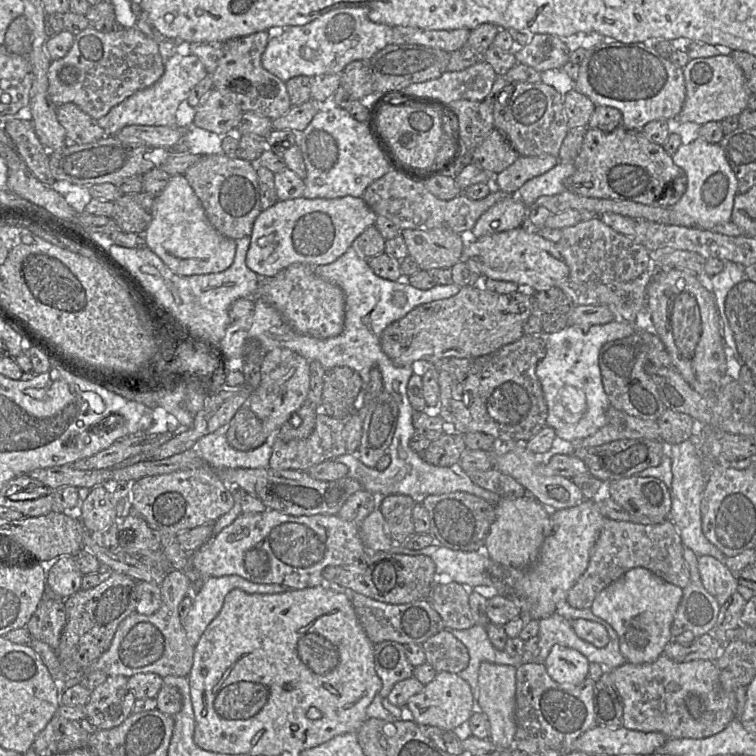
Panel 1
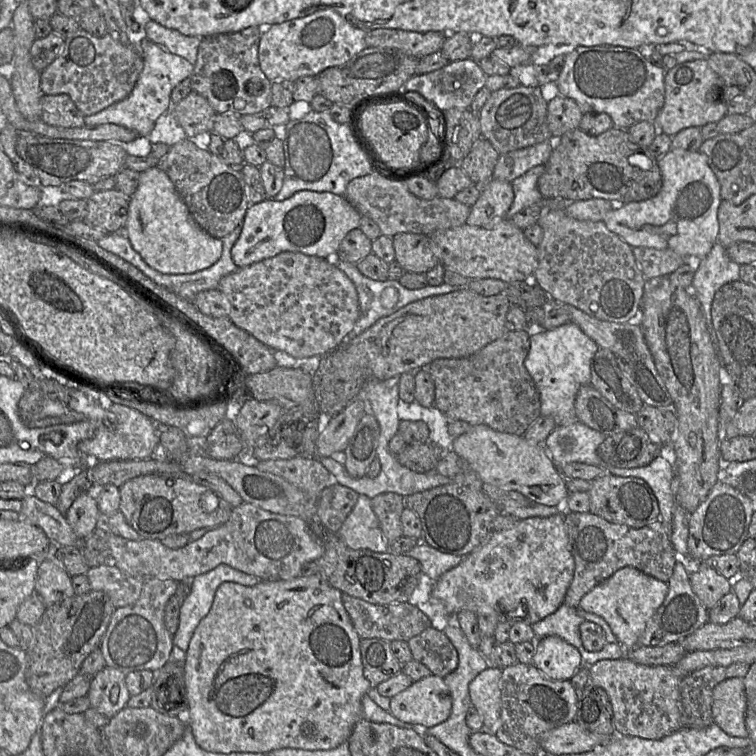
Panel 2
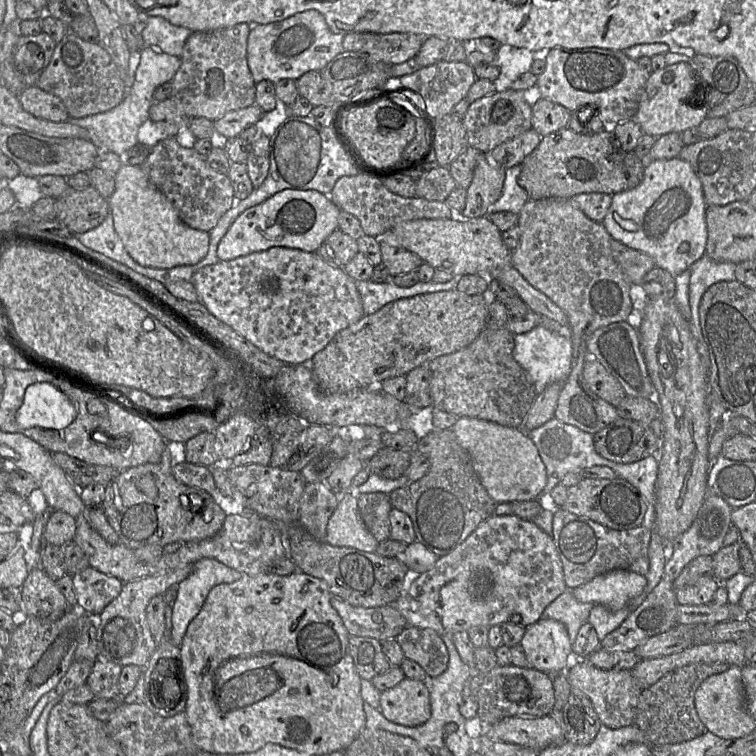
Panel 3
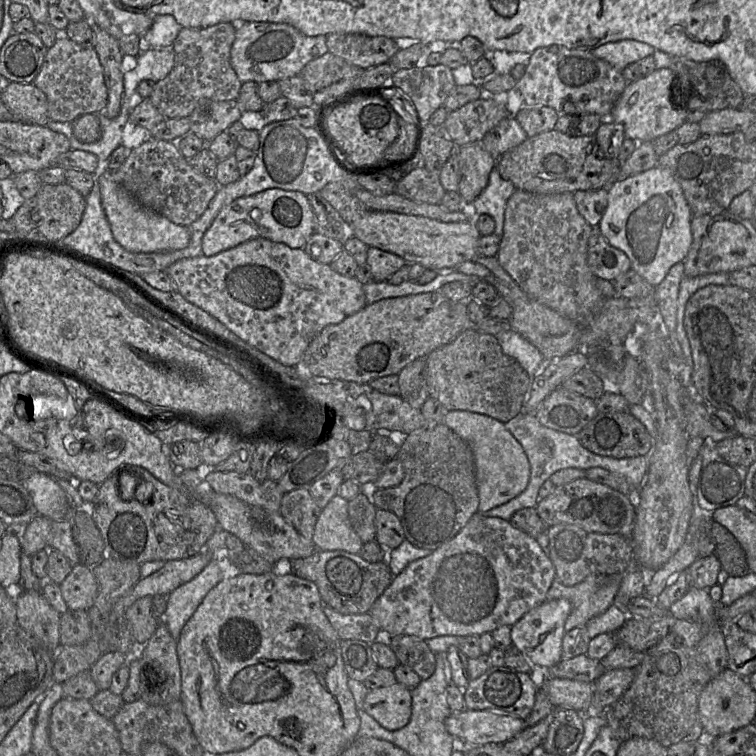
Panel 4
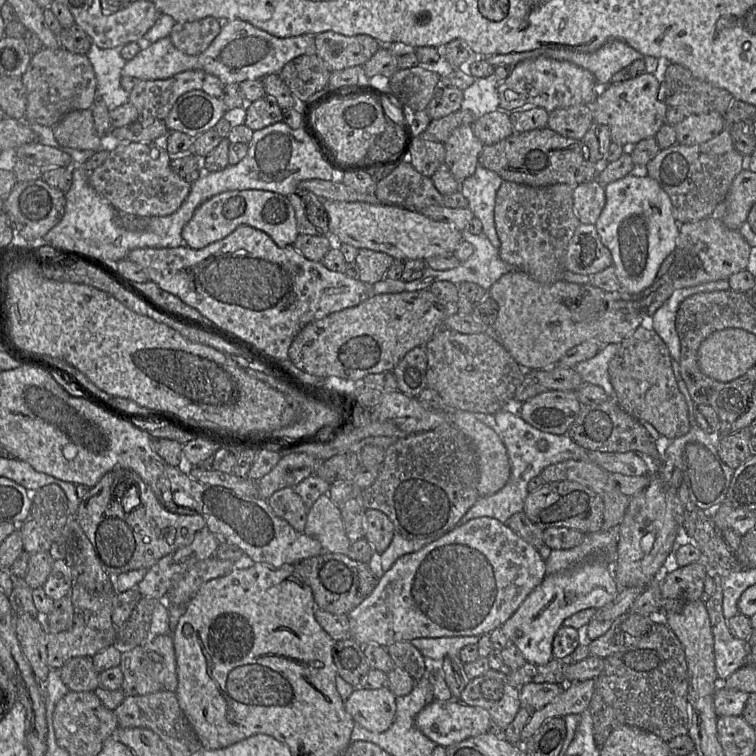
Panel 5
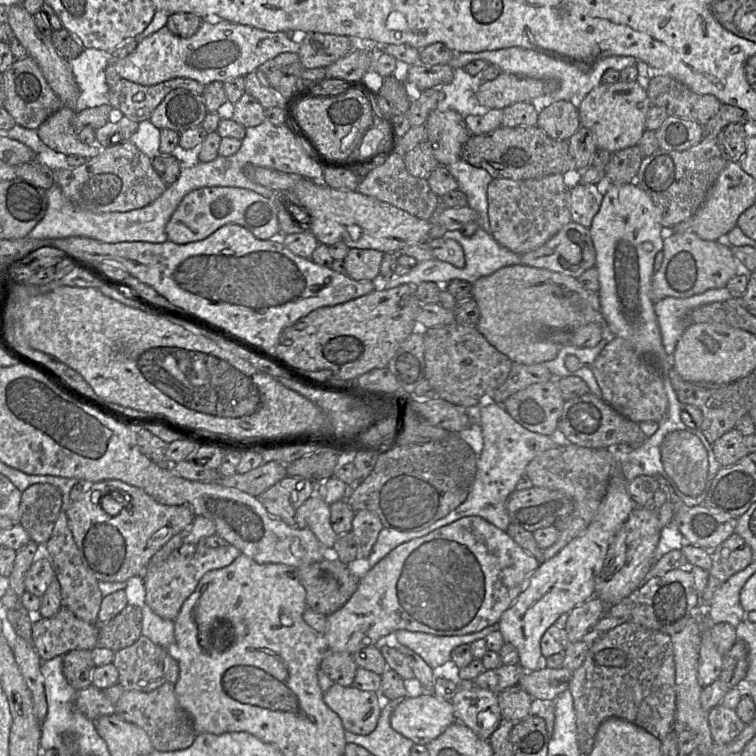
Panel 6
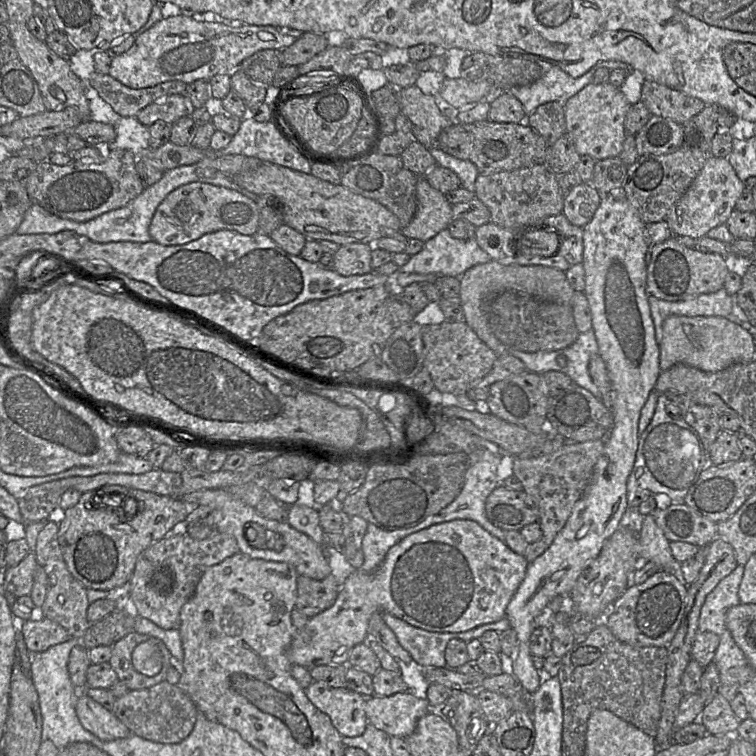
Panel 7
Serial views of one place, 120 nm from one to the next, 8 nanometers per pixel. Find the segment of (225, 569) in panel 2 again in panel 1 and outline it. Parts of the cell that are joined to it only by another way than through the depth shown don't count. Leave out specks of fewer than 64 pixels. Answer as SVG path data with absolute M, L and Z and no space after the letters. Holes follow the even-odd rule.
M238 575L205 579L184 620L184 629L192 646L197 645L207 626L221 611L225 596L236 588L249 594L276 594L287 590L297 590L277 584L253 583Z

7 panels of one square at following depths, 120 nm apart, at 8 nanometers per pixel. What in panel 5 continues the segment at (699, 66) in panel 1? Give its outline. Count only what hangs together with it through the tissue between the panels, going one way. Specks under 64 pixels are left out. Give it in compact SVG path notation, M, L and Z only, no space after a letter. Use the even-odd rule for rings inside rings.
M647 72L599 89L599 94L590 105L594 123L606 125L610 129L612 142L625 148L630 148L644 139L655 137L659 129L666 124L668 108L658 99L659 89L659 75Z

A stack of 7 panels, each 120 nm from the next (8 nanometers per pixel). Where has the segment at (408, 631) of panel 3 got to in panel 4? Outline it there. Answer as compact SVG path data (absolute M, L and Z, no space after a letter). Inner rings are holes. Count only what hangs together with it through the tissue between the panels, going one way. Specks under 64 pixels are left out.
M409 635L389 637L389 646L399 664L410 667L422 680L428 679L436 669L436 654L425 640Z

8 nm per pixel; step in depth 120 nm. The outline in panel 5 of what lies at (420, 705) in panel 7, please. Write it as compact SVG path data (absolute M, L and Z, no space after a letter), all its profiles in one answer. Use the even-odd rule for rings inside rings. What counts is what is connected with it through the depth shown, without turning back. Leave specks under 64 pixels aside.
M434 700L418 713L415 725L437 746L442 747L493 731L488 711L458 700Z

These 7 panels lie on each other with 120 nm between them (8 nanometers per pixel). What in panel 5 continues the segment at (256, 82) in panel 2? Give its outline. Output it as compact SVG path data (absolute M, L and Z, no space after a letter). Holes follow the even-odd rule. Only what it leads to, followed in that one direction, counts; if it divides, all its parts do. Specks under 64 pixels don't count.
M213 17L192 22L177 22L170 32L172 44L187 55L204 52L221 31L222 23ZM187 70L170 78L160 80L141 80L129 92L129 103L138 111L140 119L165 119L177 99L192 90L201 90L213 97L221 97L224 84L214 75L202 70Z

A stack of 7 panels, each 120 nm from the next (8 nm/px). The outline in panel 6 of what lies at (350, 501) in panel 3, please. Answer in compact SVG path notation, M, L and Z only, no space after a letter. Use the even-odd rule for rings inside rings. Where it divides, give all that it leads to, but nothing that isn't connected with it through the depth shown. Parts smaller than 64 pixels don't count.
M313 494L304 504L296 509L296 526L310 530L322 546L331 551L338 535L330 523L330 505L317 494Z

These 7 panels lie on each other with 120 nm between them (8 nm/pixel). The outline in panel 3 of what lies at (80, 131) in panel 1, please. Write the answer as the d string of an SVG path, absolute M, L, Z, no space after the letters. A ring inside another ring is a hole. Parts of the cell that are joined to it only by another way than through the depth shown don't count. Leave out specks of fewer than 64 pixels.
M36 85L26 86L18 95L23 109L35 117L51 122L66 122L69 114L62 100Z

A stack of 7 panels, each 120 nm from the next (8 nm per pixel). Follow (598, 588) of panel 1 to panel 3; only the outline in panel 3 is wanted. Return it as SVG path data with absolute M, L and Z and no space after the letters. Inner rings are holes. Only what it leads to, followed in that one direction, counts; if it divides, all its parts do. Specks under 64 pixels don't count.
M558 508L554 514L552 532L567 589L573 590L613 570L628 570L643 576L649 570L648 549L652 530L647 525L614 530L587 517Z

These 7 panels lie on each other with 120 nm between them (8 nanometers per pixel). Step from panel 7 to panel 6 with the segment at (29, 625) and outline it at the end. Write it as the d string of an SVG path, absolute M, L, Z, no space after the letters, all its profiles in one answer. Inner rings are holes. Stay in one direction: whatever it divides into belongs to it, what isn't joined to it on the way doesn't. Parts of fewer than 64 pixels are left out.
M67 607L50 618L32 623L32 643L42 661L72 650L92 650L97 646L98 623L77 618Z

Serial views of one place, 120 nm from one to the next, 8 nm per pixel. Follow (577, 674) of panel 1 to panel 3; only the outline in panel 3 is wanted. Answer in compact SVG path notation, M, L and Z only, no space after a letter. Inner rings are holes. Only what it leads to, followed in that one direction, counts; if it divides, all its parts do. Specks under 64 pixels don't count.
M541 618L534 624L527 626L520 644L524 648L532 668L547 675L564 673L570 667L572 657L575 656L572 653L572 644L566 626L553 619Z

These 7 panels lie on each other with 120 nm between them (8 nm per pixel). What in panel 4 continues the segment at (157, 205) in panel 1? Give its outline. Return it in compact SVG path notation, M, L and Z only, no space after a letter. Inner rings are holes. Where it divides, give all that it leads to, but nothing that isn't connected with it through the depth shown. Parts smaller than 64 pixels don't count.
M106 170L100 177L101 203L114 239L132 253L152 253L184 249L190 242L190 231L163 215L140 205L125 188L115 181L115 170Z

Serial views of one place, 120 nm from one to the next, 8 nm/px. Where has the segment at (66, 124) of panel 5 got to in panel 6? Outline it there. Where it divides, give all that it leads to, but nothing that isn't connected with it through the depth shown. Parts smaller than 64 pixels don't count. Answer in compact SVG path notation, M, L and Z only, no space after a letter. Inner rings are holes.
M62 107L51 114L38 128L40 139L51 149L69 155L80 155L87 159L98 156L101 147L82 143L74 127L75 109Z

